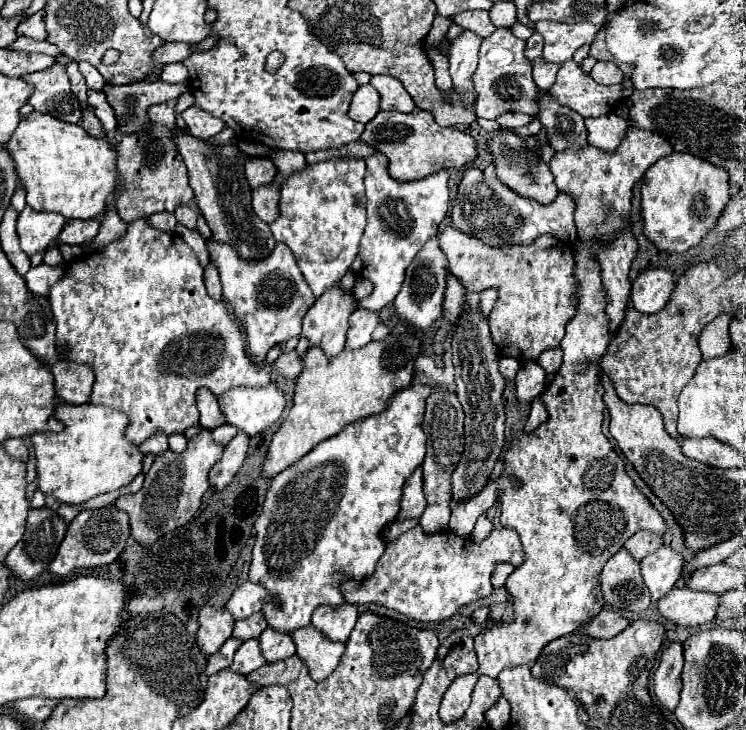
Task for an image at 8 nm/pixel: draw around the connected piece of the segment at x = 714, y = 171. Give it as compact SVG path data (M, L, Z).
M673 152L657 160L643 176L641 184L641 216L643 234L659 250L685 252L697 246L701 238L713 228L725 202L729 200L729 174L711 166L693 154Z

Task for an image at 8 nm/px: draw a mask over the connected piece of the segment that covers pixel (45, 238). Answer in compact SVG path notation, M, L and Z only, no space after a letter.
M25 206L17 218L17 234L23 252L27 256L33 256L37 252L47 250L49 242L57 240L63 224L65 218L57 212L35 212L29 206Z

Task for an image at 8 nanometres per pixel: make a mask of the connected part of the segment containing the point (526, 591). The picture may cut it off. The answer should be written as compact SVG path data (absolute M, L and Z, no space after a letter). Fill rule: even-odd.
M579 248L575 260L577 260L575 276L579 278L579 290L577 290L579 306L575 318L567 324L567 332L561 340L563 364L555 374L555 378L551 380L551 384L539 394L541 402L547 408L549 418L531 434L519 434L519 438L513 438L511 448L505 454L505 470L502 475L488 482L471 500L459 504L451 512L449 520L449 531L459 536L470 536L477 519L500 498L501 522L507 528L515 528L523 544L525 560L523 564L519 564L519 568L513 570L513 574L505 582L507 592L513 596L513 614L515 614L513 622L497 622L485 628L483 632L479 632L475 638L475 652L481 666L479 672L489 674L491 678L495 678L503 668L513 668L521 664L533 666L541 648L547 642L571 634L579 626L587 624L603 608L599 572L603 564L623 546L627 536L633 536L639 530L649 530L663 536L667 530L663 516L653 508L647 496L633 484L633 480L625 472L623 460L617 456L617 452L611 448L611 442L601 432L605 404L601 400L603 388L599 384L599 372L595 370L595 366L589 366L583 372L583 364L599 360L599 356L603 356L605 346L609 342L605 292L599 276L599 264L589 254L589 250ZM512 477L519 480L518 486L512 483Z

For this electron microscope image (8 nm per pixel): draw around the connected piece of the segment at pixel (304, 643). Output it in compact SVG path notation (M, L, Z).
M311 624L291 632L291 638L297 646L297 656L307 664L309 674L315 682L325 680L337 668L339 658L345 650L345 644L331 642Z

